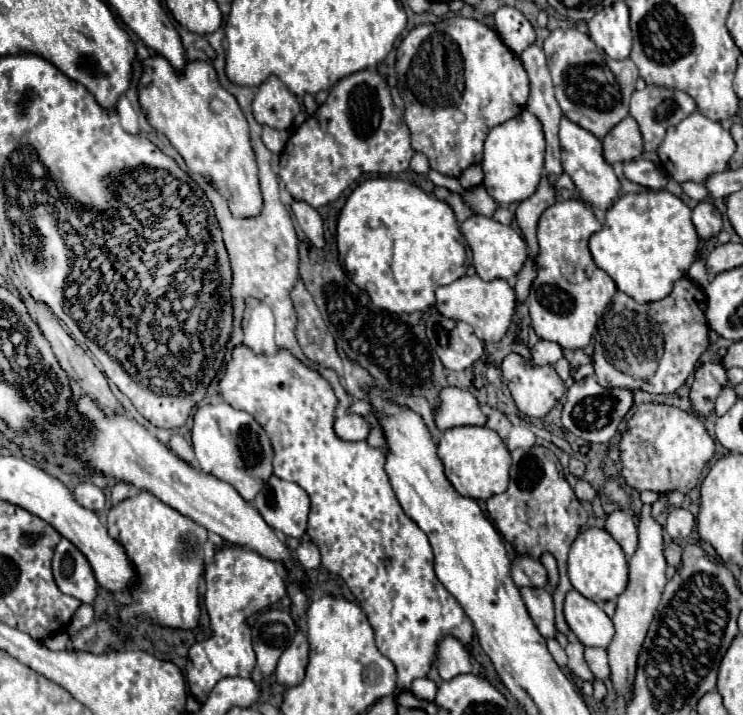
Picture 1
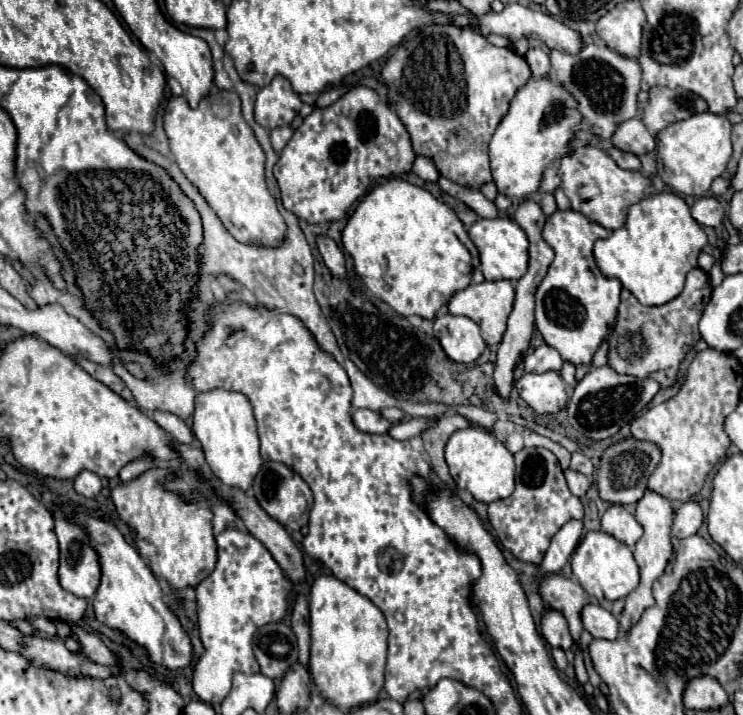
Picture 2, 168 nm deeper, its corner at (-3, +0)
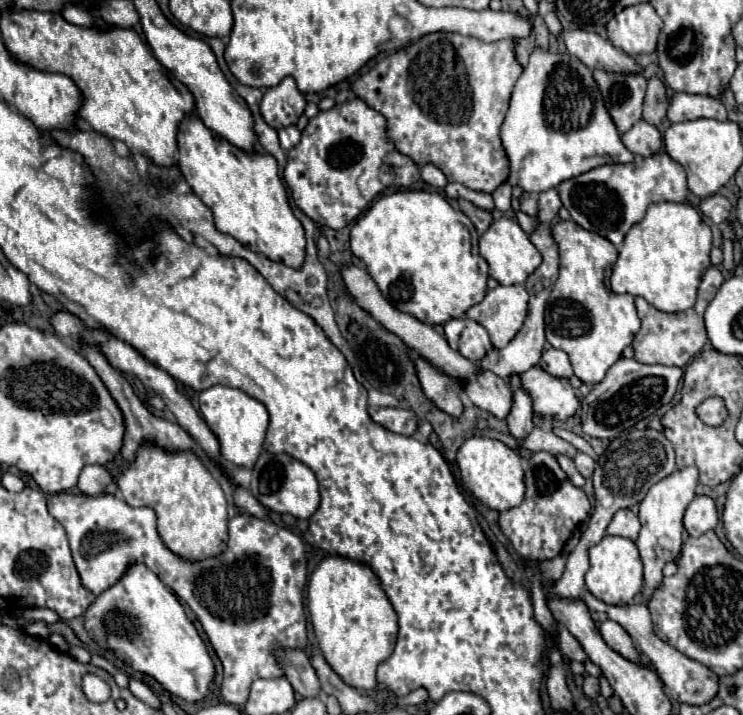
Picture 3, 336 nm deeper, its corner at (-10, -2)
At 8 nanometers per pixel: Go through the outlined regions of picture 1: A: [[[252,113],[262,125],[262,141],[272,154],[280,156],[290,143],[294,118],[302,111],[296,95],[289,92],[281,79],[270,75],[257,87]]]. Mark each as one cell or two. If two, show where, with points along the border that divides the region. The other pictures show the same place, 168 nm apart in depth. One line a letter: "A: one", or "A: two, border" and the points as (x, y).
A: two, border (262, 126), (276, 128), (290, 130)

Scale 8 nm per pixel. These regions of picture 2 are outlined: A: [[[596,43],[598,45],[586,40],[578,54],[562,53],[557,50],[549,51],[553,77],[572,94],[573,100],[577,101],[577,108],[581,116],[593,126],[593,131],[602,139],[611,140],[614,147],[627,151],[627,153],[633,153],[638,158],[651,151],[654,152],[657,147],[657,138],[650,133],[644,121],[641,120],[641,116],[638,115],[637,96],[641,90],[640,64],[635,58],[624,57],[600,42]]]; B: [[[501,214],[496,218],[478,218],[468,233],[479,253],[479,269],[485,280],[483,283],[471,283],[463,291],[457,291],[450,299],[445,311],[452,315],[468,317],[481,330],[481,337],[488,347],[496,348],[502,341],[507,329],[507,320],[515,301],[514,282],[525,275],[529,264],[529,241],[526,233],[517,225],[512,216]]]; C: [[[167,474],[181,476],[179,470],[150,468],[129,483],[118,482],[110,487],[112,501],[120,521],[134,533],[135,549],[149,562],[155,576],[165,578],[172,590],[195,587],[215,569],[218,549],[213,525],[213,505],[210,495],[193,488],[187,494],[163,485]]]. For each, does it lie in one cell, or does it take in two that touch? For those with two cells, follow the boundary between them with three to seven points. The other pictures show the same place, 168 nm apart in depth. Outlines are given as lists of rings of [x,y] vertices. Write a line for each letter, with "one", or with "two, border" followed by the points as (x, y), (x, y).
A: two, border (638, 115), (624, 120), (615, 129), (610, 137), (611, 139)
B: two, border (486, 281), (509, 279), (513, 283)
C: one

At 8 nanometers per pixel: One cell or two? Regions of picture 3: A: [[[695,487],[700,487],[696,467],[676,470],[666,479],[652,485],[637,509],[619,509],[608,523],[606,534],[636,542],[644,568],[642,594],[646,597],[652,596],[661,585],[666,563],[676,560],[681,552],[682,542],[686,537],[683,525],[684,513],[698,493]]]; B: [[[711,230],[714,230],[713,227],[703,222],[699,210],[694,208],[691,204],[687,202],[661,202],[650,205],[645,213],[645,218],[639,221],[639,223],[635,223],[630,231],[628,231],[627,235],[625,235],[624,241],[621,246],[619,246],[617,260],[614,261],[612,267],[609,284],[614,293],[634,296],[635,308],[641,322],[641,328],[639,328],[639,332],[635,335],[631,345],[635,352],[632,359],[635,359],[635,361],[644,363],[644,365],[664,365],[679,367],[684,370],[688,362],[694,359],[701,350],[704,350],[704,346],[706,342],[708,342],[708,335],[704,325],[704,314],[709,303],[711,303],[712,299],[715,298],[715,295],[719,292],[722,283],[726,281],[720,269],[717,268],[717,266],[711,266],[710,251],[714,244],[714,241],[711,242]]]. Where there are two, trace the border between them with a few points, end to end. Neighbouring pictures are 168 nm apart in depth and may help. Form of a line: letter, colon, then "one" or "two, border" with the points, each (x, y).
A: two, border (637, 509), (640, 528), (636, 541)
B: two, border (710, 266), (701, 275), (694, 303), (683, 310), (665, 312), (642, 296), (634, 296)

